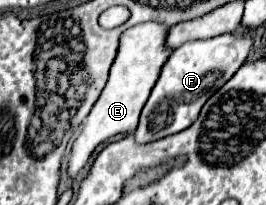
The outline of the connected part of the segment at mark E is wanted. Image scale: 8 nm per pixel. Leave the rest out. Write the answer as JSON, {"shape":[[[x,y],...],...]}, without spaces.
{"shape":[[[143,22],[137,24],[129,30],[125,30],[119,38],[119,52],[113,60],[111,72],[109,72],[109,80],[107,86],[103,88],[99,100],[95,102],[95,106],[91,108],[89,116],[83,122],[81,134],[73,144],[71,150],[71,164],[69,164],[69,174],[71,178],[75,178],[79,174],[79,170],[85,166],[85,162],[89,160],[91,152],[105,142],[107,138],[115,136],[115,134],[123,134],[123,132],[133,132],[137,128],[139,122],[139,114],[141,108],[145,106],[151,88],[155,86],[159,72],[163,68],[163,64],[167,62],[167,58],[171,56],[173,50],[163,48],[163,40],[167,38],[169,28],[165,24],[159,22]]]}

